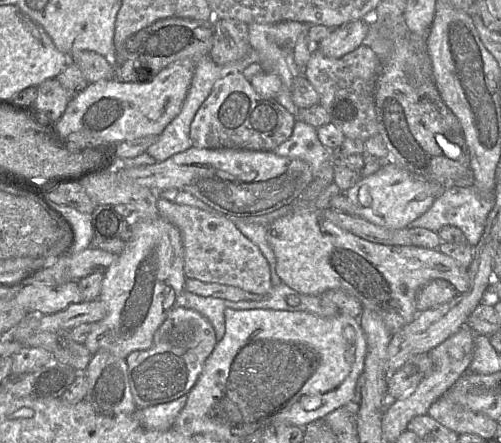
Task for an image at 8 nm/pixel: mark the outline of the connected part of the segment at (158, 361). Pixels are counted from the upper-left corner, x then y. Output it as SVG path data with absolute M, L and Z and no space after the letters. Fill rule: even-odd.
M176 305L155 332L152 346L133 351L125 358L136 407L143 409L187 395L216 344L215 330L207 318L193 309Z

